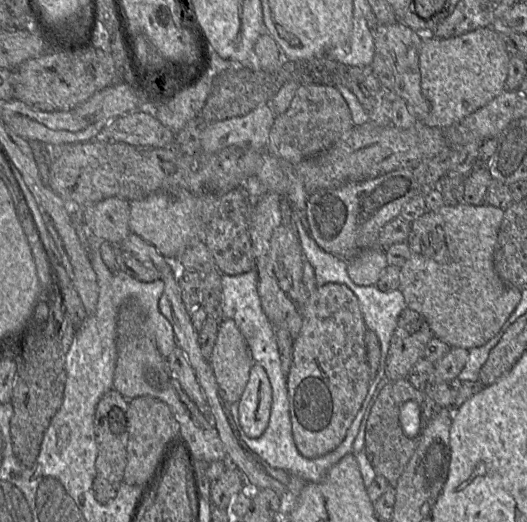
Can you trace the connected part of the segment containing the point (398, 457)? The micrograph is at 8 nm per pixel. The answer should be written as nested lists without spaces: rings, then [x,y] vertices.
[[[407,379],[390,381],[379,393],[370,415],[368,416],[365,429],[364,451],[376,475],[383,476],[391,486],[396,485],[420,440],[420,436],[409,437],[404,433],[399,421],[401,406],[407,401],[415,401],[420,405],[422,412],[422,403],[426,399],[426,396],[427,394],[425,391],[417,390]]]

